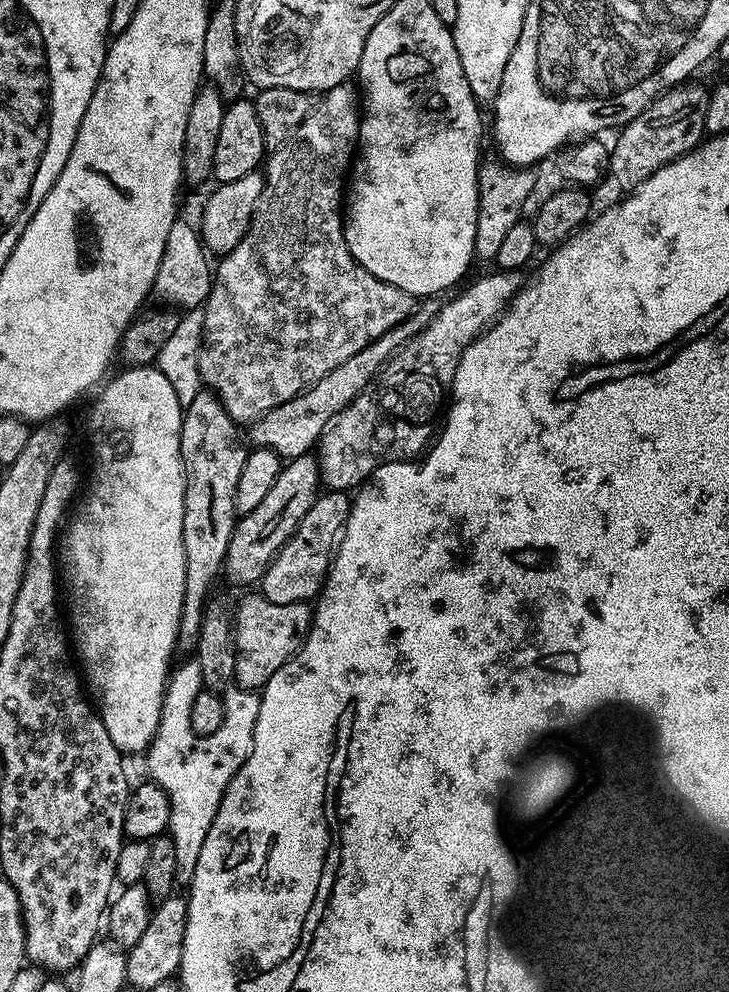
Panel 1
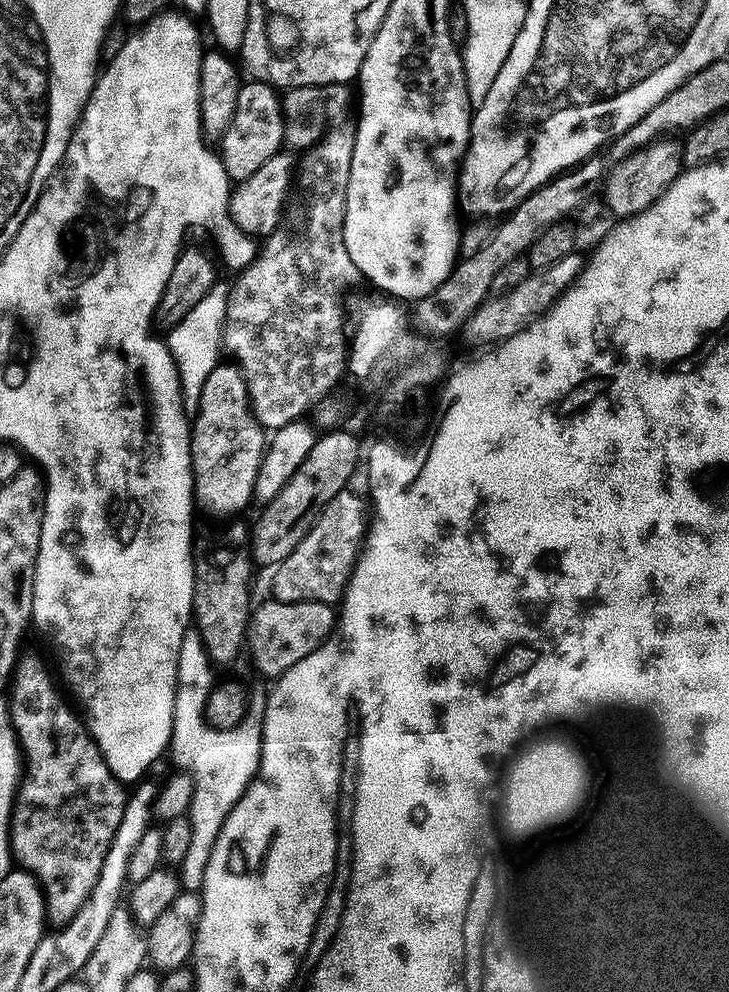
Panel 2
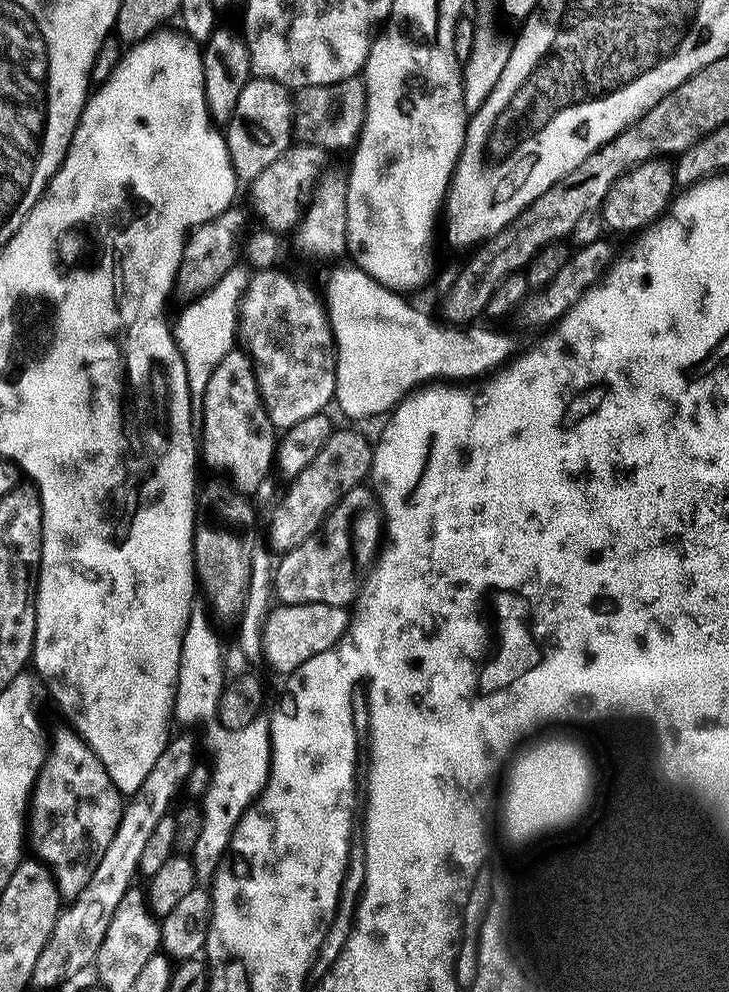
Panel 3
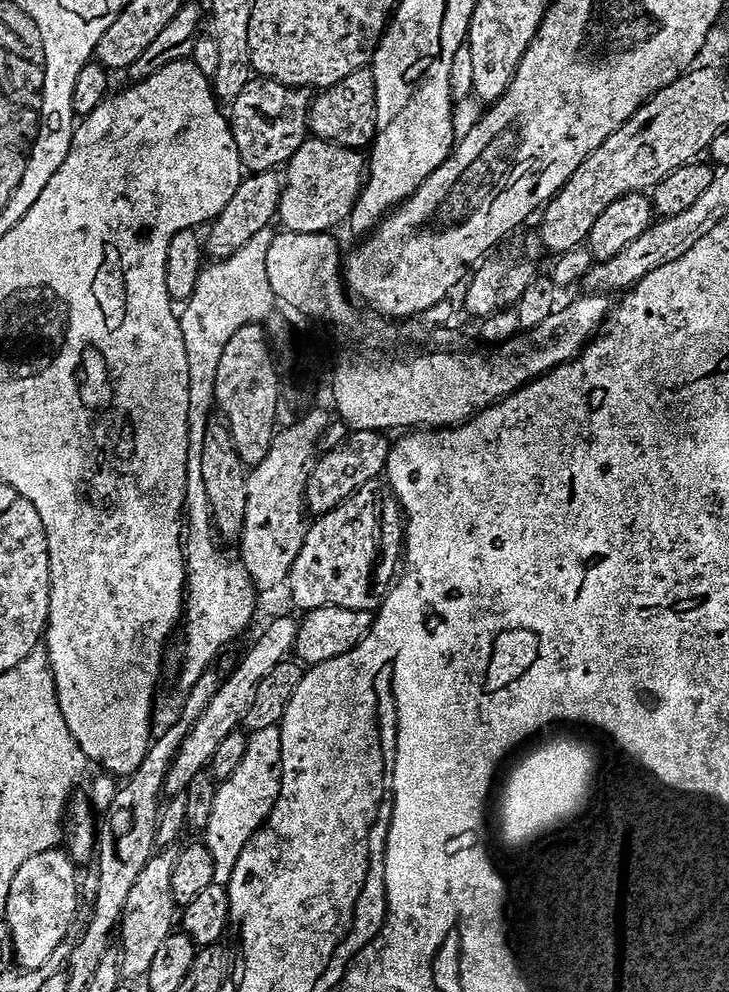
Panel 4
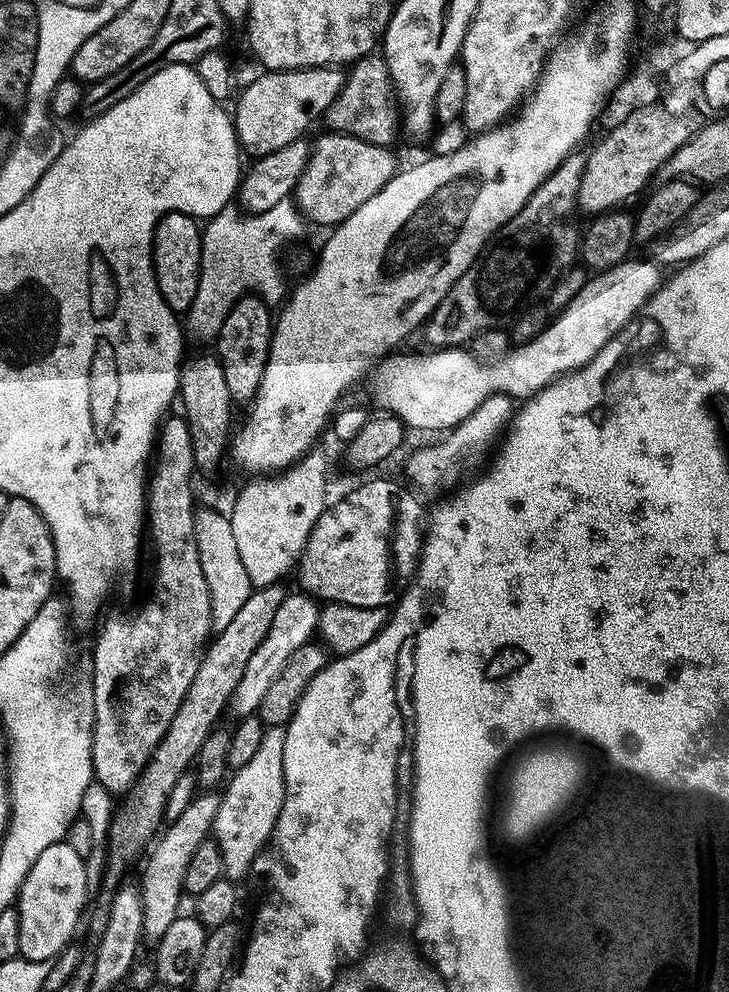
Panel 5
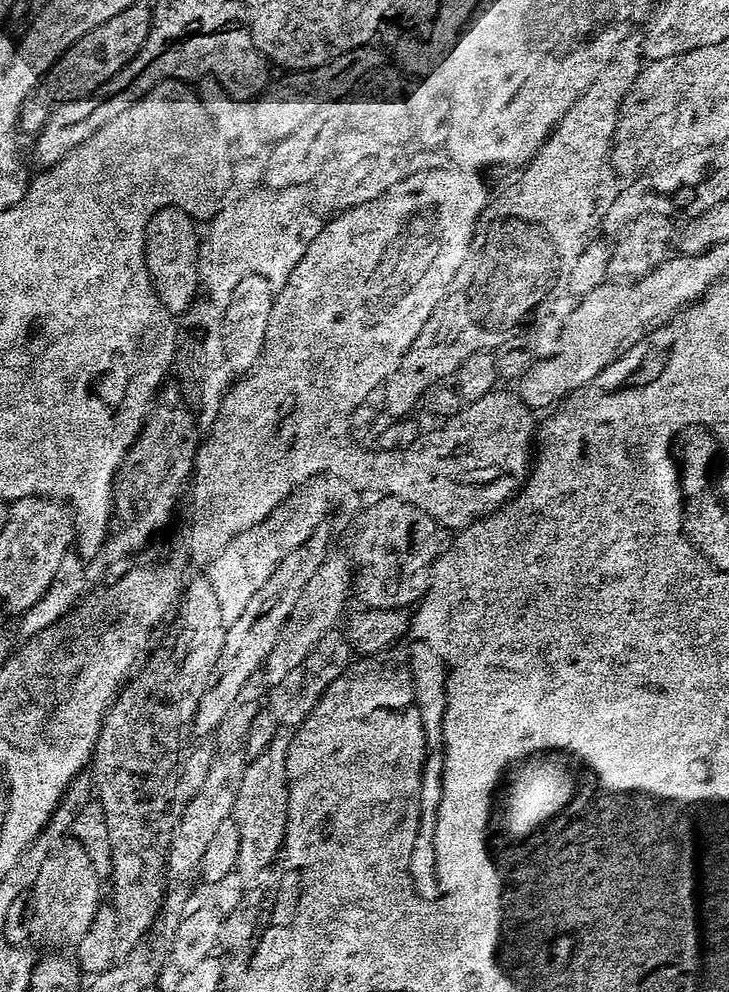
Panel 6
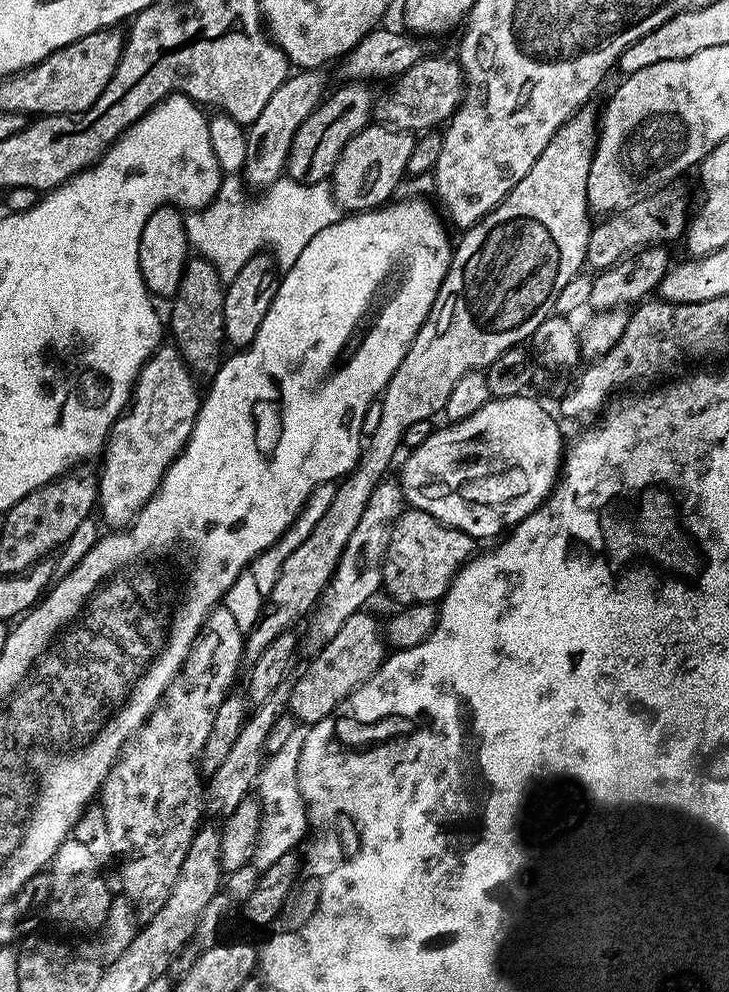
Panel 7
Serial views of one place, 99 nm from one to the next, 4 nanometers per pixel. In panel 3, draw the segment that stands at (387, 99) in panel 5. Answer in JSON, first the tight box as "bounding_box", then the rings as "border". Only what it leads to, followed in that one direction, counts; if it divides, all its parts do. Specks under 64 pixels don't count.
{"bounding_box":[292,75,368,150],"border":[[[359,75],[333,84],[306,86],[295,93],[292,102],[292,130],[295,139],[302,144],[312,144],[325,150],[351,149],[360,138],[367,113],[368,95]]]}

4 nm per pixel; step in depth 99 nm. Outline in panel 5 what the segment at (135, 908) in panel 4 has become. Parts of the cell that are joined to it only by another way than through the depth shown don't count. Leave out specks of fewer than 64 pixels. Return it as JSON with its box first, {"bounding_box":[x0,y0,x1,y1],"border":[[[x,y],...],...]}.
{"bounding_box":[138,790,220,941],"border":[[[208,790],[193,796],[190,806],[186,806],[186,810],[178,814],[178,818],[171,820],[151,845],[142,864],[144,877],[138,883],[138,891],[144,902],[144,934],[149,941],[160,940],[162,934],[166,934],[170,922],[174,922],[181,911],[180,896],[184,892],[186,866],[190,866],[194,850],[198,850],[198,846],[209,839],[216,823],[219,805],[220,796],[215,791]]]}

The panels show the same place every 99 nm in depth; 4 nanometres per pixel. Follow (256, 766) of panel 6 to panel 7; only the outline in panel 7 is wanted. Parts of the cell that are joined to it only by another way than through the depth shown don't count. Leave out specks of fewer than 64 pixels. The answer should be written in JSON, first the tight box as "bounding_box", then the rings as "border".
{"bounding_box":[254,726,309,870],"border":[[[297,726],[293,737],[282,746],[282,750],[265,759],[264,768],[260,772],[258,799],[264,811],[264,818],[254,863],[261,870],[274,866],[274,862],[278,862],[282,854],[297,851],[301,847],[300,839],[309,835],[308,808],[304,805],[303,794],[300,792],[300,755],[307,733],[307,727]]]}

